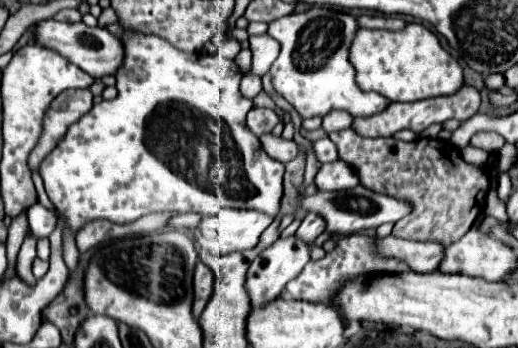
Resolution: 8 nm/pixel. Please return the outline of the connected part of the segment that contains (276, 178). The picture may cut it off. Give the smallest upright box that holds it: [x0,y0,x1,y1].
[39,31,283,231]

